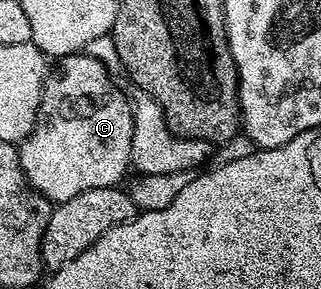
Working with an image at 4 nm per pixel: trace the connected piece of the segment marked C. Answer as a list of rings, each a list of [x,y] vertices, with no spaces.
[[[87,53],[65,55],[44,80],[40,112],[28,138],[19,144],[22,166],[28,167],[48,206],[44,229],[58,220],[61,205],[86,189],[115,187],[130,171],[134,132],[133,104],[112,80],[113,72]]]

